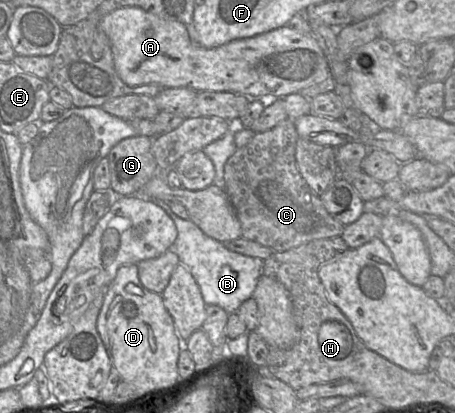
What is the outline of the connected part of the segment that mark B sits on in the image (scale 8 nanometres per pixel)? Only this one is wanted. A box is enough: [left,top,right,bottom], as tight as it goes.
[151,200,263,314]

